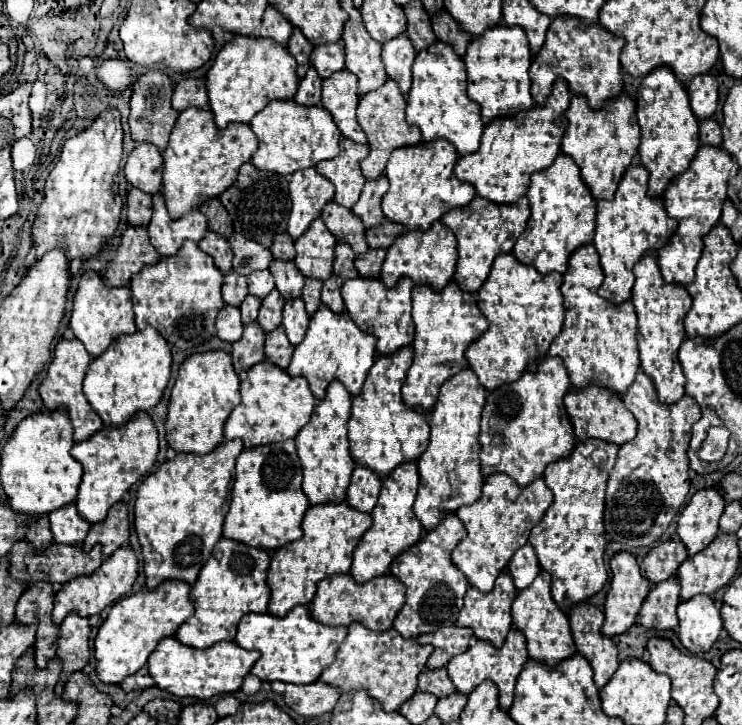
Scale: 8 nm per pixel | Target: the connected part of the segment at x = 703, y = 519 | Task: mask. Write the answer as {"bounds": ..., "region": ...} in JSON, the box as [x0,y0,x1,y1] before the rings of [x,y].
{"bounds":[678,489,724,555],"region":[[[702,489],[694,493],[678,519],[678,537],[686,545],[688,555],[696,555],[714,541],[718,533],[718,519],[724,511],[724,499],[716,489]]]}

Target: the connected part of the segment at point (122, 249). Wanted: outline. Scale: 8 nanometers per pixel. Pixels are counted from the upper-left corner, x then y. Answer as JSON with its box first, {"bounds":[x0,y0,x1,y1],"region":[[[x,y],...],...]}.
{"bounds":[106,227,160,287],"region":[[[128,227],[122,233],[116,257],[110,261],[106,271],[108,287],[126,287],[130,279],[144,267],[160,261],[158,251],[150,245],[148,233],[144,227]]]}

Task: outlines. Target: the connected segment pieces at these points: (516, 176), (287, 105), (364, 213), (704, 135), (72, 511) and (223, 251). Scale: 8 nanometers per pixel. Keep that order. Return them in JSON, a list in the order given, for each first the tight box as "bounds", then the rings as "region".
[{"bounds":[454,81,570,203],"region":[[[556,81],[552,95],[544,107],[532,107],[512,119],[494,119],[484,127],[480,149],[474,155],[460,157],[454,175],[456,179],[474,185],[476,193],[492,203],[516,203],[524,197],[530,175],[554,163],[560,153],[560,141],[566,131],[566,109],[570,105],[570,91],[564,81]]]},{"bounds":[250,101,342,175],"region":[[[274,101],[252,119],[250,127],[260,143],[250,163],[260,171],[292,175],[300,169],[314,167],[324,159],[334,159],[340,153],[342,135],[322,107],[298,107],[294,101]]]},{"bounds":[352,175,388,229],"region":[[[384,175],[380,179],[374,179],[374,181],[366,181],[364,183],[364,189],[360,193],[360,199],[352,207],[352,213],[362,219],[364,229],[378,227],[378,225],[384,223],[380,201],[382,201],[382,197],[384,197],[386,191],[388,191],[388,179]]]},{"bounds":[700,119,722,147],"region":[[[714,119],[700,121],[700,143],[702,145],[720,147],[720,143],[722,143],[722,131],[720,131],[720,125]]]},{"bounds":[48,503,90,545],"region":[[[70,503],[70,507],[62,507],[62,511],[52,511],[48,519],[54,535],[52,541],[58,545],[80,545],[90,529],[90,523],[80,519],[74,503]]]},{"bounds":[198,231,232,275],"region":[[[208,231],[206,237],[198,243],[198,247],[214,259],[214,265],[220,269],[222,275],[232,269],[232,251],[228,241],[222,239],[222,235],[214,235],[212,231]]]}]

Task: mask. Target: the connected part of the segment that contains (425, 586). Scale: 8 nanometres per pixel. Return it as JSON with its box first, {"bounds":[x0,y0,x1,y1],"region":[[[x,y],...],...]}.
{"bounds":[390,515,468,639],"region":[[[448,515],[436,529],[426,531],[418,545],[404,551],[390,565],[390,575],[406,587],[406,603],[394,619],[394,629],[404,639],[412,639],[422,633],[432,633],[440,627],[452,627],[456,623],[468,583],[466,579],[462,579],[462,573],[454,567],[450,553],[464,537],[466,529],[462,527],[460,519],[456,515]]]}

